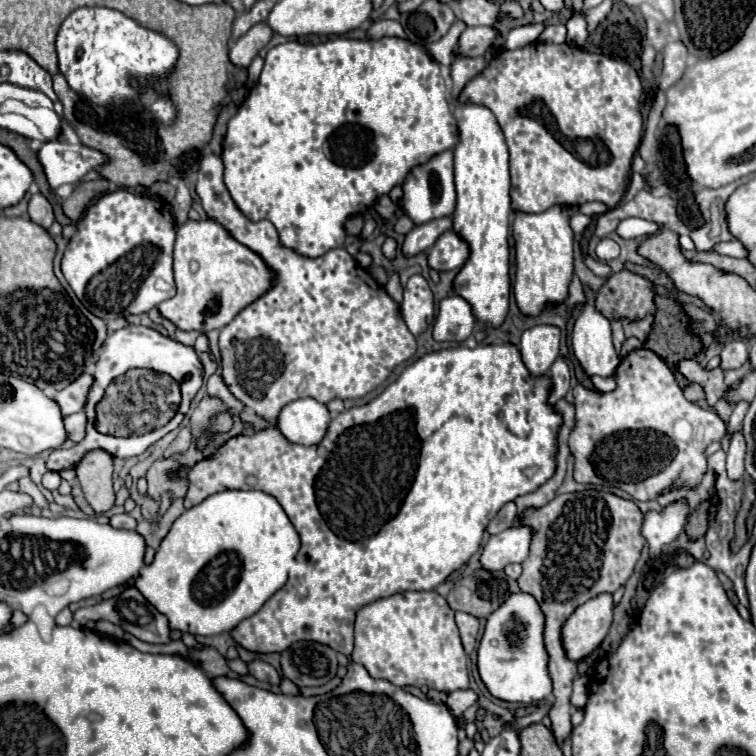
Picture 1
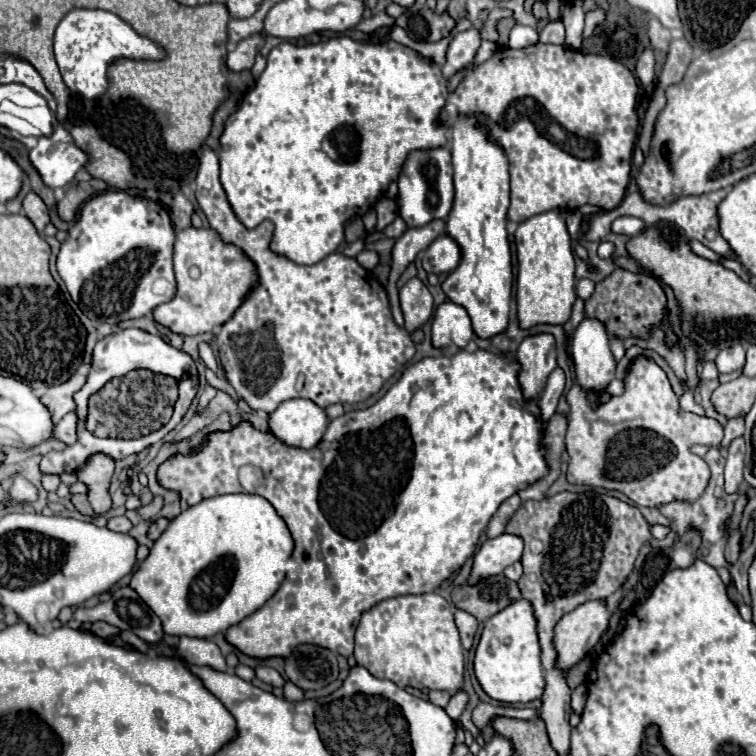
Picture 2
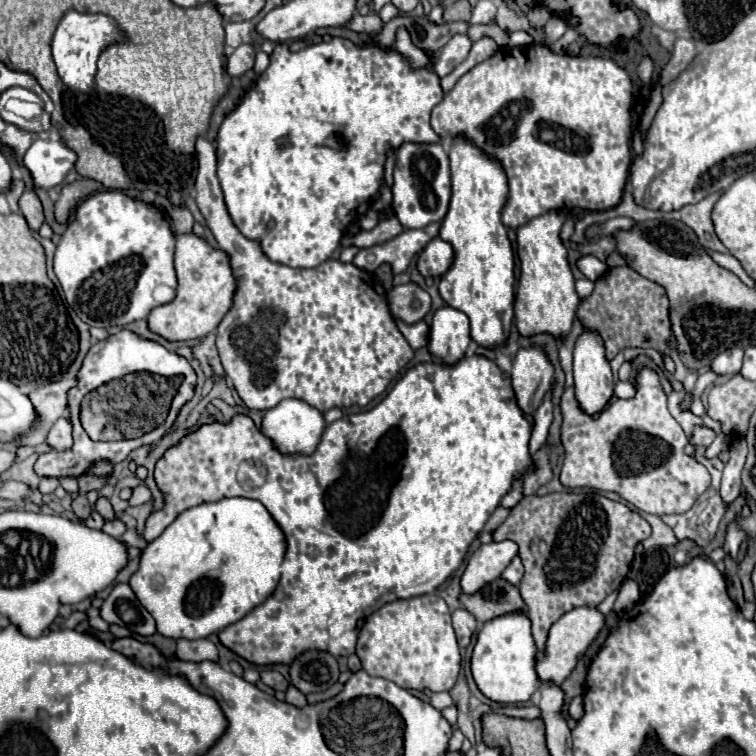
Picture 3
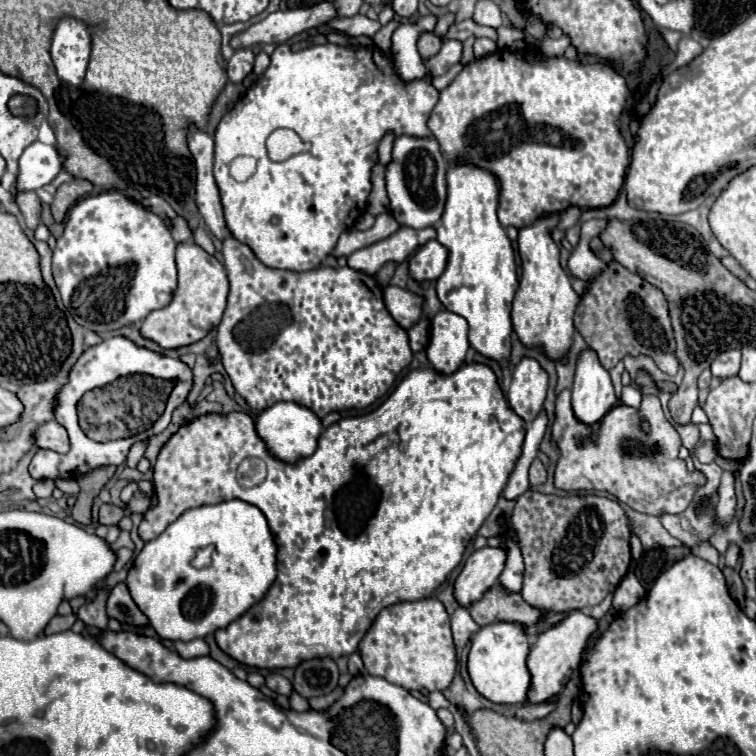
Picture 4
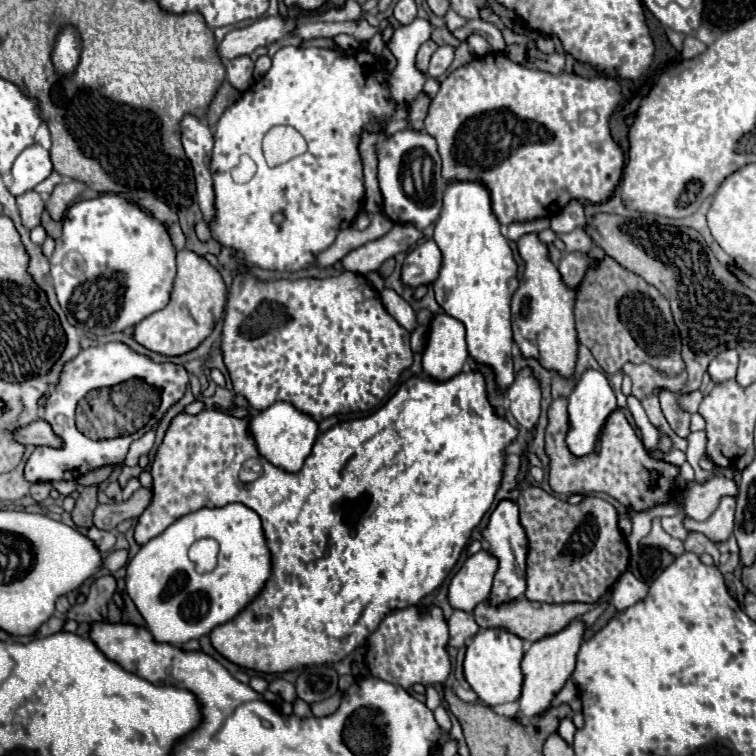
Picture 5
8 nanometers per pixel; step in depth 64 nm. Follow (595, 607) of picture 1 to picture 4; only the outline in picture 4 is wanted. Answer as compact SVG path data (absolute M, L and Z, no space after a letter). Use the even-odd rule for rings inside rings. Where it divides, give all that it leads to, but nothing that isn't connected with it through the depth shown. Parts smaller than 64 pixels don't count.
M574 610L570 612L560 624L544 630L536 642L530 648L528 654L528 672L530 672L530 688L528 688L528 698L526 704L534 706L534 704L544 704L548 702L552 696L558 696L562 692L562 688L568 682L568 676L572 676L572 672L578 670L580 666L580 658L582 658L582 650L586 648L588 636L596 630L596 620L592 616L588 616L582 610Z

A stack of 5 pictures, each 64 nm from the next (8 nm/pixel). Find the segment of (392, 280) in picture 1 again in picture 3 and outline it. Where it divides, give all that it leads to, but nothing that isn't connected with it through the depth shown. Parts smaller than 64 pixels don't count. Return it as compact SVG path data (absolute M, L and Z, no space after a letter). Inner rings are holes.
M404 230L400 236L394 236L384 244L362 248L354 256L352 264L364 268L366 272L374 272L380 264L388 262L392 264L393 274L400 274L408 268L410 260L432 240L426 232L428 230ZM396 319L396 324L413 349L425 347L429 340L429 328L424 320L418 322L418 331L414 325L407 325Z

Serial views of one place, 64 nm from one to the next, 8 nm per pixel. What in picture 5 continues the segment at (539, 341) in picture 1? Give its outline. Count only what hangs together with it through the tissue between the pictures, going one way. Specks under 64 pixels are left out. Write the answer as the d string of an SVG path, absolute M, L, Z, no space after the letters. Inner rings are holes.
M522 370L516 374L514 384L506 390L510 398L510 414L518 422L518 426L532 432L540 416L540 386L530 376L530 370Z

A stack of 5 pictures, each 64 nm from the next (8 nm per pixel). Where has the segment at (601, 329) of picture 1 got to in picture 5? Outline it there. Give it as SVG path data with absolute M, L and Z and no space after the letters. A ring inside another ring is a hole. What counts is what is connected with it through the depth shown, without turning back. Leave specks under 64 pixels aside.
M588 370L580 382L576 384L574 392L568 398L568 418L570 418L570 430L566 436L566 444L568 450L572 452L572 456L580 458L580 456L588 456L596 450L596 442L600 436L600 430L606 422L606 418L616 410L616 396L606 380L606 376L602 372L596 370Z

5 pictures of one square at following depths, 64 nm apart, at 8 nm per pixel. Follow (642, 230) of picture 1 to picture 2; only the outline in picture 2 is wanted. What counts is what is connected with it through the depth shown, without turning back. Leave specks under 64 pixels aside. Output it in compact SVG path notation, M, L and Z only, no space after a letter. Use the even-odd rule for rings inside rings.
M620 216L611 225L612 232L628 237L640 234L642 228L644 228L644 222L640 218L634 218L634 216Z

